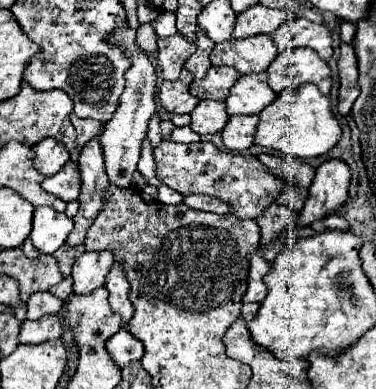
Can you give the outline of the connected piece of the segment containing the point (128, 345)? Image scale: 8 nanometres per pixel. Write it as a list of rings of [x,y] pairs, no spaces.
[[[123,328],[107,340],[107,352],[115,362],[119,362],[119,366],[125,366],[127,362],[141,360],[143,344]]]

